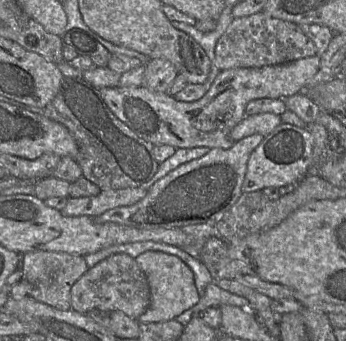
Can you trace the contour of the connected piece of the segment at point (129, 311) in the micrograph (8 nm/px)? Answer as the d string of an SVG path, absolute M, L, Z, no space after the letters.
M115 254L96 266L89 268L71 288L71 309L87 314L93 309L114 310L125 313L132 319L146 312L150 305L150 287L144 272L135 258L127 254Z

